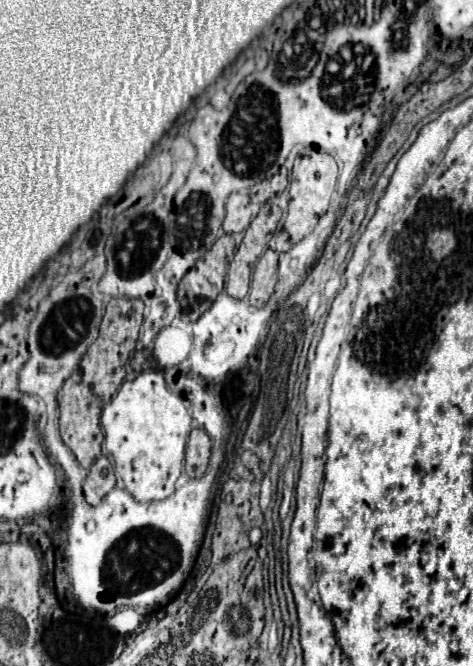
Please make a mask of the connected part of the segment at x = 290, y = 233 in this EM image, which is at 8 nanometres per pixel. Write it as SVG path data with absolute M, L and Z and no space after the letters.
M304 149L298 153L296 161L294 161L294 169L290 175L290 191L288 191L288 217L280 229L280 233L276 233L276 251L288 251L290 247L294 247L298 241L302 241L304 237L308 237L320 215L326 213L328 203L330 203L330 195L334 191L334 183L336 183L336 161L332 159L332 155L328 153L320 153L320 151L310 151Z

